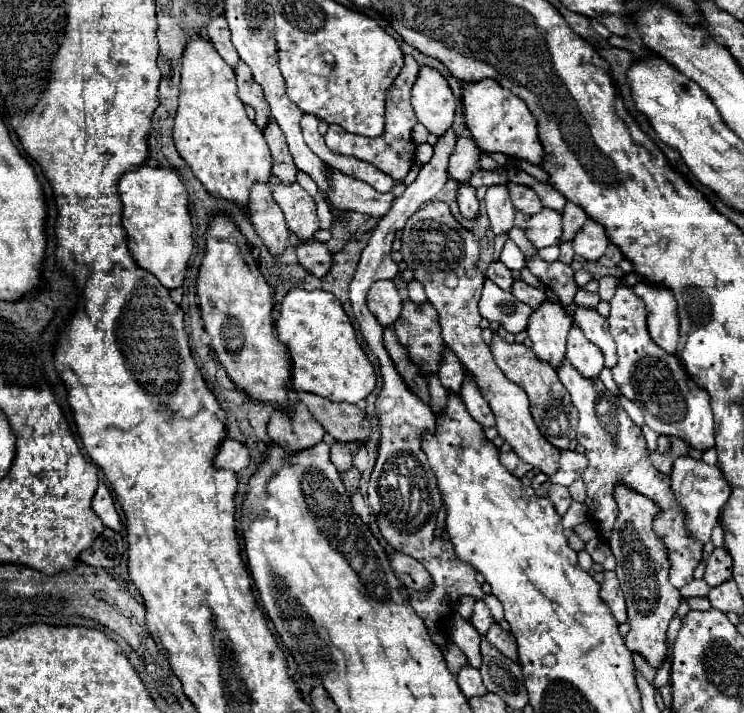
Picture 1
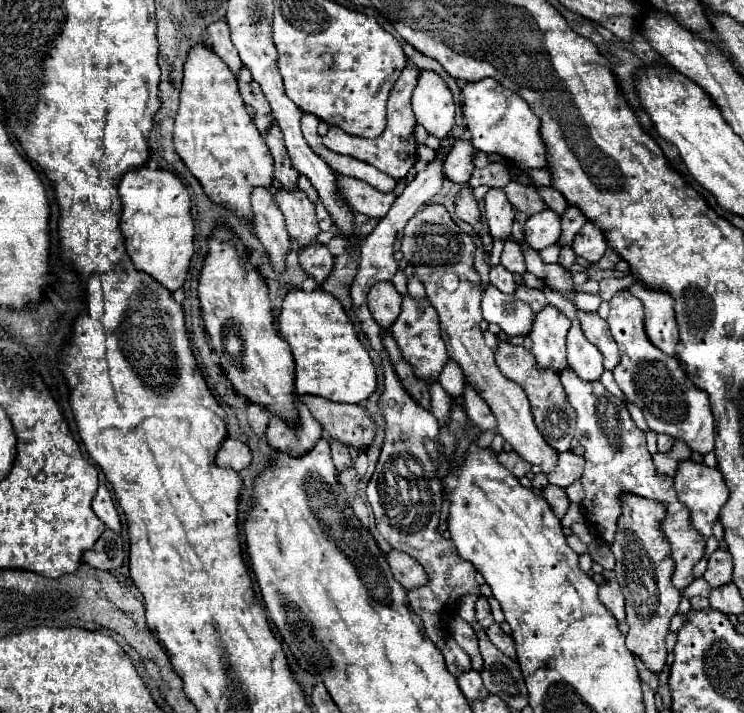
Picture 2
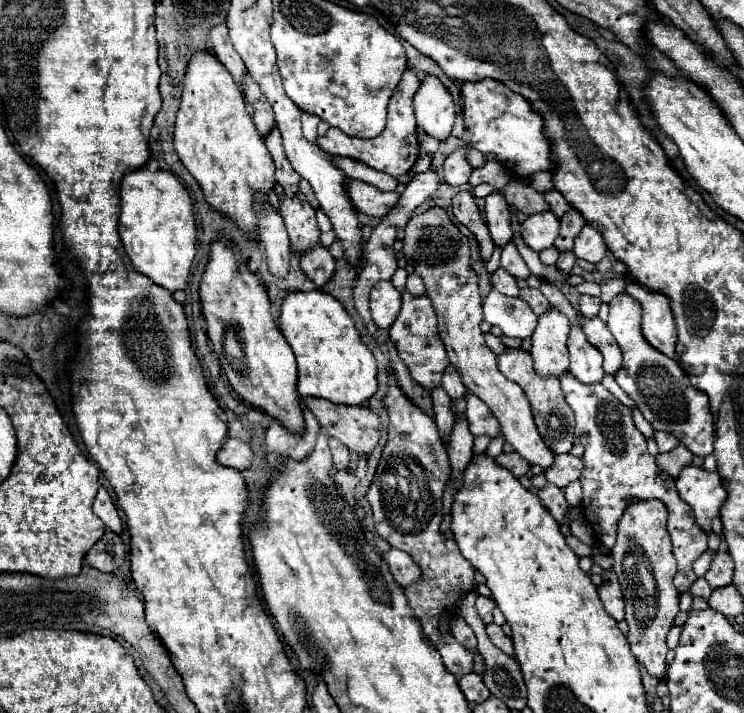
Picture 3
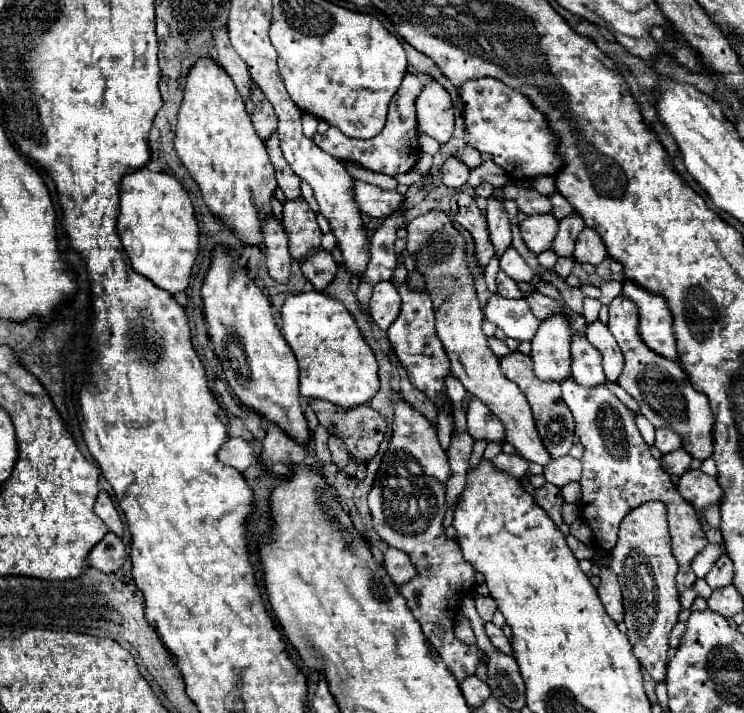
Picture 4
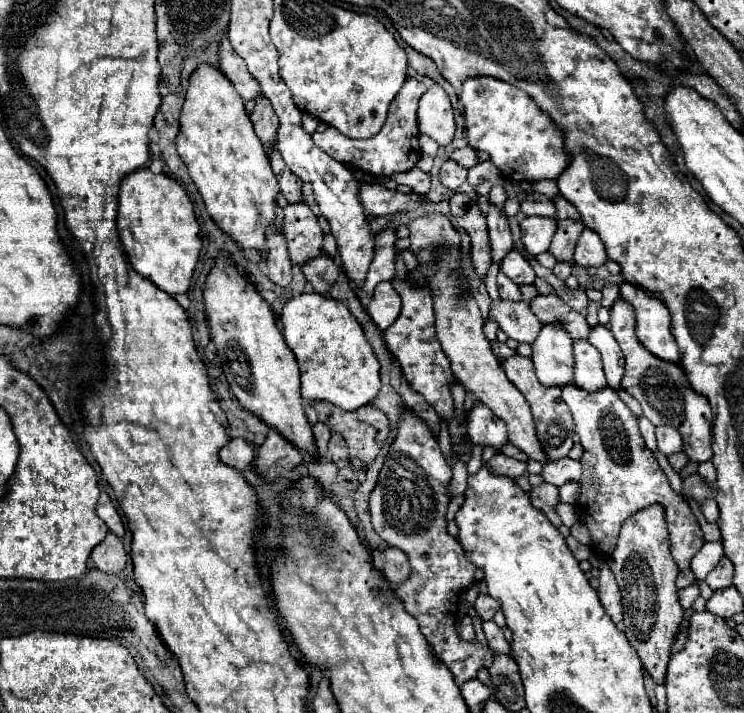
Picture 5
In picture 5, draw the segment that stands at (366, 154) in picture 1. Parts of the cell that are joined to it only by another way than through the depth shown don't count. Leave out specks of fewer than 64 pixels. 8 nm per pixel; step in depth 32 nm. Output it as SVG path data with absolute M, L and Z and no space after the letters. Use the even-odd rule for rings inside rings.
M408 78L402 86L402 90L396 94L396 98L390 104L388 118L382 126L382 130L368 138L368 140L352 140L344 134L340 134L336 128L328 126L324 132L314 132L314 144L320 146L326 154L330 154L334 160L350 166L352 170L360 170L364 174L372 176L390 176L396 172L406 172L416 166L420 160L420 146L418 146L418 124L416 124L416 110L418 100L426 92L424 82L416 78Z

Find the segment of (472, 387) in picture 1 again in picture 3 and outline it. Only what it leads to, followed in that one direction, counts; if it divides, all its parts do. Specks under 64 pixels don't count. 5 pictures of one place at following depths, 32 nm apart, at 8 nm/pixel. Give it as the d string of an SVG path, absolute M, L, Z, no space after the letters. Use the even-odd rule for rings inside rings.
M470 392L466 396L466 418L468 418L468 426L470 426L470 432L474 438L500 436L500 422L496 420L496 416L488 410L488 406L478 396L474 396Z

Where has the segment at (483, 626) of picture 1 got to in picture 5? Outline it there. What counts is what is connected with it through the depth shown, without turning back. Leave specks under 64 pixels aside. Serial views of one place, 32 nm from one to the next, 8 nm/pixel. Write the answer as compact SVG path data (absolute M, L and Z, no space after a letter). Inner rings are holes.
M480 594L476 600L476 612L482 620L492 620L492 616L500 610L500 602L488 594Z

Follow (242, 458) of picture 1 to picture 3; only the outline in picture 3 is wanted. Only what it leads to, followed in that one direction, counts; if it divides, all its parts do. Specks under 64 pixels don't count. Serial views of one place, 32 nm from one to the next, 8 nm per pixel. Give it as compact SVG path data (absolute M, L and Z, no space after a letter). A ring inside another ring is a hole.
M228 438L216 458L224 466L230 466L236 470L246 470L246 468L250 468L250 462L252 462L252 448L248 442L240 440L240 438Z

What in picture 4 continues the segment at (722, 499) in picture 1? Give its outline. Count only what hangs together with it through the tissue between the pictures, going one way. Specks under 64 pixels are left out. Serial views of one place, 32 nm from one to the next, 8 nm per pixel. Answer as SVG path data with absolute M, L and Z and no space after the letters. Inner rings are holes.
M690 470L682 474L678 492L686 502L694 504L694 508L700 510L700 514L704 514L704 510L710 504L720 504L720 496L722 496L716 478L710 478L700 470Z

